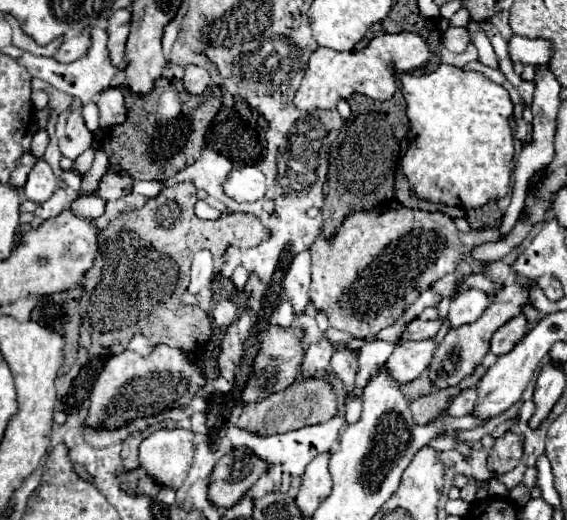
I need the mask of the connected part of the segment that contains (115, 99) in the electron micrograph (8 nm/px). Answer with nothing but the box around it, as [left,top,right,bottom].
[97,88,127,130]

